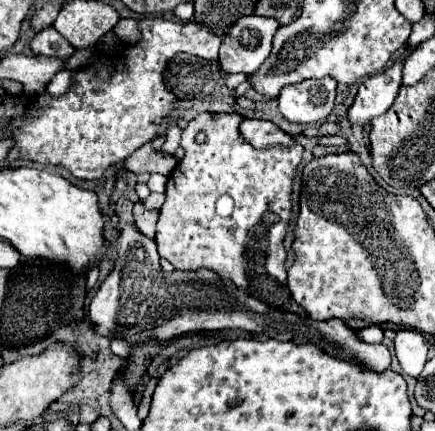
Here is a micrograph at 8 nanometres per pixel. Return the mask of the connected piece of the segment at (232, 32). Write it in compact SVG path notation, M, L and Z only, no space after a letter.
M244 16L226 34L220 46L220 66L228 74L258 70L272 50L272 38L278 30L274 18Z

